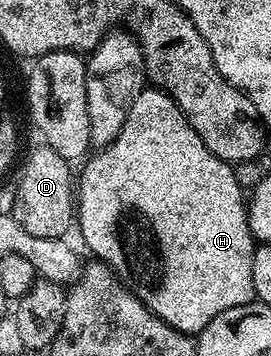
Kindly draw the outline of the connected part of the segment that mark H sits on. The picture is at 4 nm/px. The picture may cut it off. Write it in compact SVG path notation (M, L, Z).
M146 86L139 94L139 98L135 98L123 122L123 130L119 130L115 139L104 145L98 152L101 152L98 156L90 155L84 161L85 169L79 172L79 187L75 192L75 224L78 229L81 227L81 236L85 239L86 246L98 256L94 257L108 268L130 292L134 292L143 302L143 306L147 306L147 310L151 310L175 330L186 334L196 334L204 330L207 322L211 322L211 318L219 318L223 310L231 310L231 306L254 303L255 282L251 278L251 262L253 261L255 237L253 231L249 229L247 192L241 189L241 184L237 181L236 174L233 173L236 172L234 165L211 154L211 150L203 146L203 138L195 134L191 122L187 122L183 110L169 93L162 92L156 86Z

